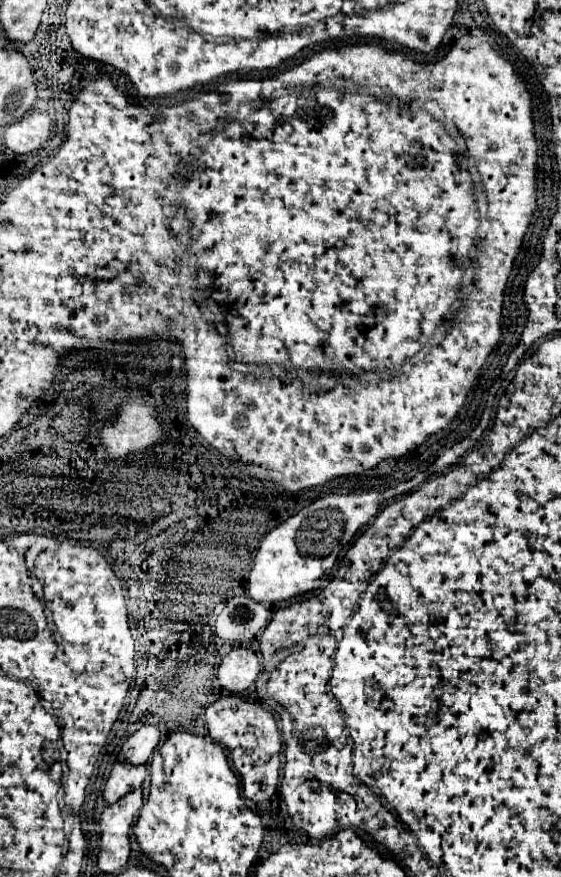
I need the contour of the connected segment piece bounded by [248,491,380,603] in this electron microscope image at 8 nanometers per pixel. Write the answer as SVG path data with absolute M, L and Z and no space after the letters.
M376 491L344 496L330 493L272 529L254 557L254 567L248 577L248 595L258 603L282 603L326 585L342 551L340 547L352 543L352 539L376 517L378 507L380 493Z

